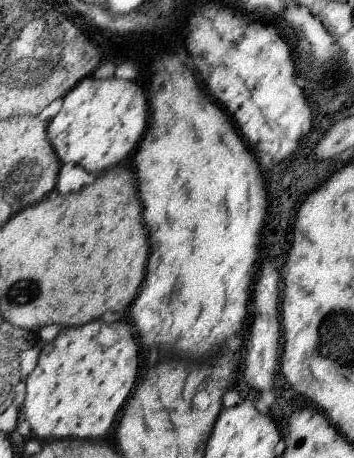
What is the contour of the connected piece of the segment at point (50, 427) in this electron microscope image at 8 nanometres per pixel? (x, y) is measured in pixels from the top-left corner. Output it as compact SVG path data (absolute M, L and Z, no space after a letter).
M96 319L84 327L68 327L58 337L41 348L36 367L26 377L22 418L28 420L38 439L102 439L114 427L120 409L128 401L138 375L138 345L132 329L126 323L116 323L116 343L112 347L100 345L100 329L104 321Z

